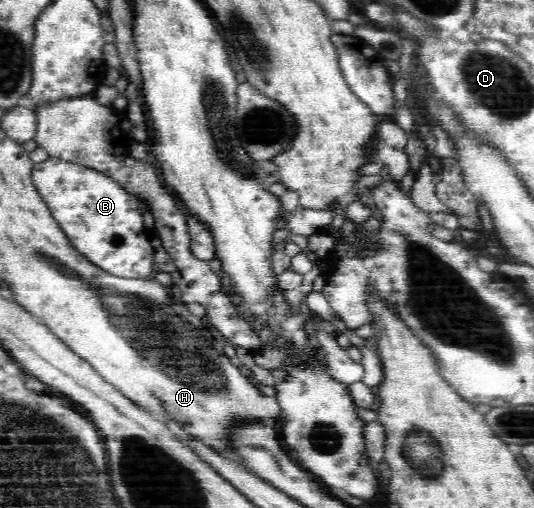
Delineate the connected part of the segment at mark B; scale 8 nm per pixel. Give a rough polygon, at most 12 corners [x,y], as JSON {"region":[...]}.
{"region":[[56,157],[31,181],[69,242],[110,274],[153,278],[138,197]]}

